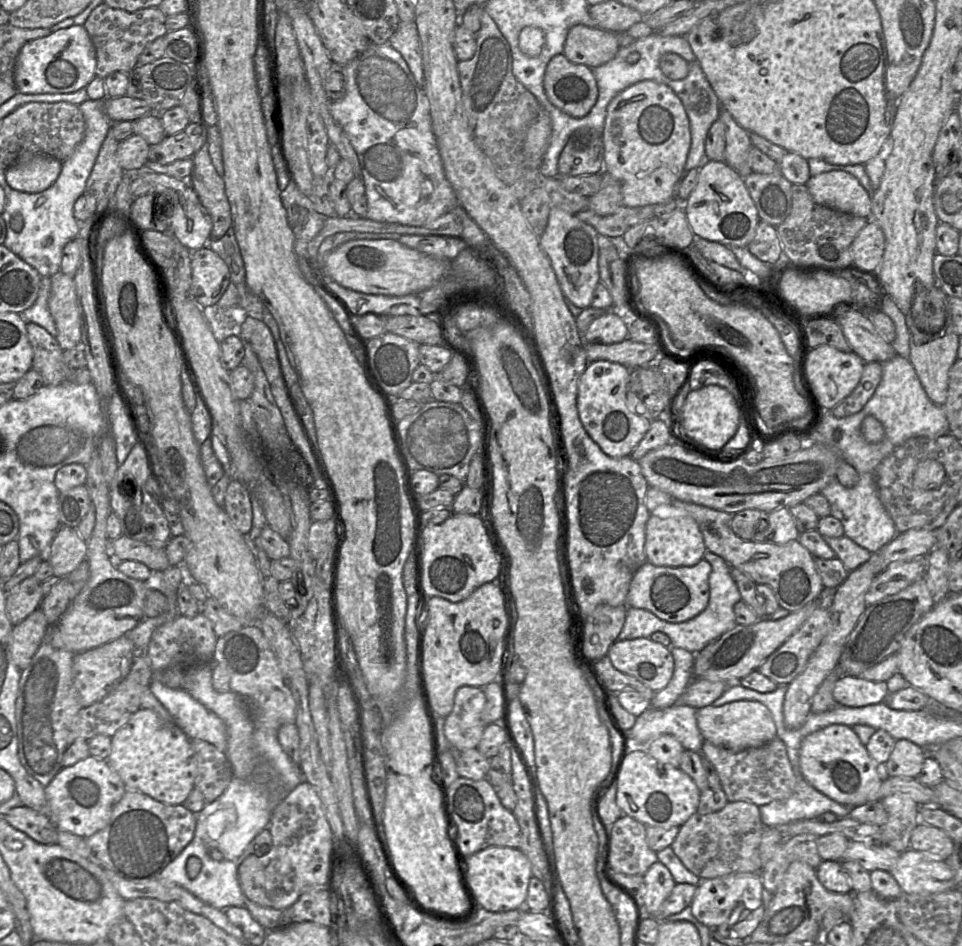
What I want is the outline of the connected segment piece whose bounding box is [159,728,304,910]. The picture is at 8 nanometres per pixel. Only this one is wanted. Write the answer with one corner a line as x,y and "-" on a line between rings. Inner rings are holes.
256,728
253,740
256,750
271,763
271,778
265,783
254,783
233,777
225,791
214,801
206,803
196,815
192,841
159,875
159,879
176,883
206,904
222,910
232,906
246,907
236,861
255,836
268,827
273,810
304,780
298,763
282,749
277,733
-
190,857
197,857
201,862
201,870
193,879
186,870

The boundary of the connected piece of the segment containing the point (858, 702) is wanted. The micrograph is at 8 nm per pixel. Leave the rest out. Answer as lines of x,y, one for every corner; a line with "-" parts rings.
841,676
835,683
832,694
836,705
862,707
884,702
889,691
886,682

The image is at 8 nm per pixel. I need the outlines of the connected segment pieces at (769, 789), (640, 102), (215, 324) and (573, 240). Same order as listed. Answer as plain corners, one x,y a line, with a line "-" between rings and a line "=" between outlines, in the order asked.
778,737
762,746
742,751
731,751
705,740
701,754
715,767
728,801
745,801
760,807
775,800
786,800
794,792
796,776
785,743
=
645,80
620,92
607,107
602,140
604,172
619,183
623,206
634,208
661,204
676,197
676,185
684,177
685,164
691,146
691,134
690,123
682,102
670,87
652,80
=
212,305
203,307
203,313
220,343
230,335
240,336
241,325
247,317
240,306
219,309
216,305
=
555,206
551,208
547,227
539,237
565,299
582,310
591,306
593,293
600,283
598,237
595,229
579,220
576,214

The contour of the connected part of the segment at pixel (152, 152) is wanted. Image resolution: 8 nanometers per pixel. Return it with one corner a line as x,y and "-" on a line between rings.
196,120
192,121
181,132
166,136
158,144
150,145
148,160
160,164
192,158
207,142
207,132

